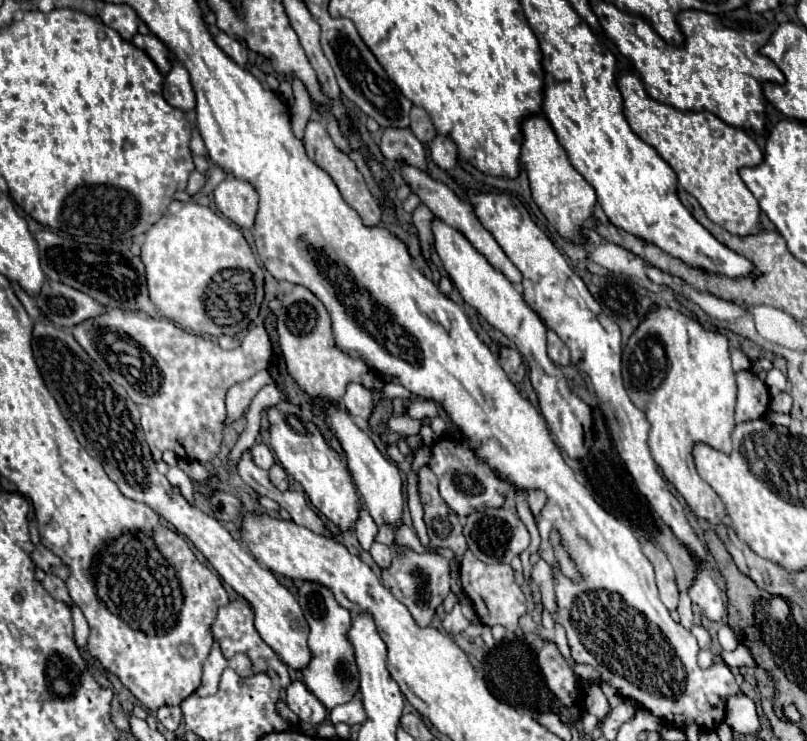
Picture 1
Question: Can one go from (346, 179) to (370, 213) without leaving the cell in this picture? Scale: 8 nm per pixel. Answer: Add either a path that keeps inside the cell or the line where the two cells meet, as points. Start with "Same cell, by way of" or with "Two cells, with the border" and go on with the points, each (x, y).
Same cell, by way of (358, 196)

